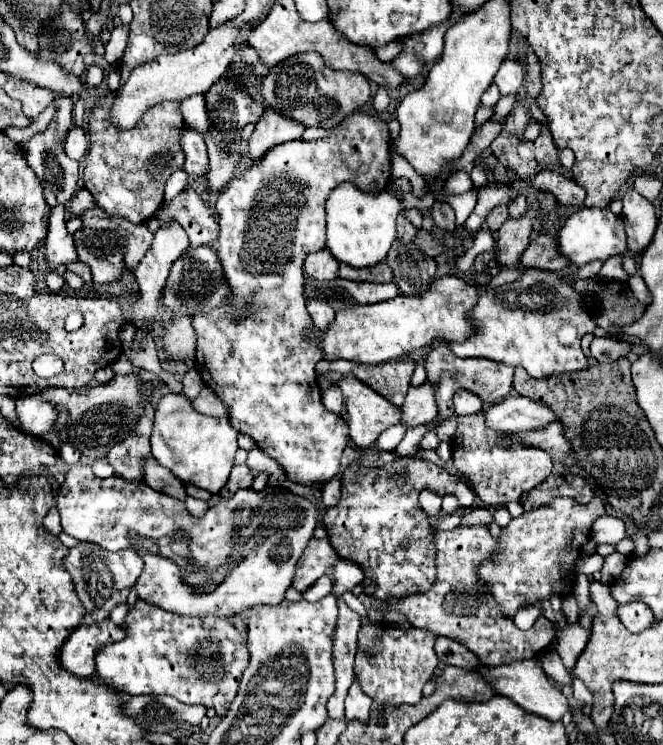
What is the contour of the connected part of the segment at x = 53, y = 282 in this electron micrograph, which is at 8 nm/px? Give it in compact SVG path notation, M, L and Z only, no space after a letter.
M56 271L49 272L45 278L45 282L51 292L59 292L59 290L65 288L65 278L61 274L57 274Z

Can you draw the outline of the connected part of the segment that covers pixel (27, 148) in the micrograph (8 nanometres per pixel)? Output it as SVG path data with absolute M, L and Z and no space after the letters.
M57 94L55 96L55 106L57 112L49 124L49 130L45 132L39 132L37 136L33 136L27 144L23 144L23 152L25 152L25 158L27 158L27 164L31 166L31 170L37 174L37 178L41 180L43 184L43 190L45 190L45 200L47 204L53 208L57 204L65 204L69 202L75 192L77 192L77 182L79 182L79 162L77 160L71 160L63 148L59 146L59 142L67 136L69 128L71 128L71 112L73 112L73 100L63 96L63 94Z

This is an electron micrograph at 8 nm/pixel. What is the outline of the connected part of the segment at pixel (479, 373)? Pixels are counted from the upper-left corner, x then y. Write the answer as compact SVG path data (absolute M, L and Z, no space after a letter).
M437 344L425 358L425 370L427 370L427 382L435 386L435 398L439 412L443 416L451 416L451 398L459 388L471 390L477 394L487 406L501 402L503 398L509 396L511 392L511 380L513 380L513 368L493 362L493 360L483 360L483 358L459 358L449 352L447 344Z

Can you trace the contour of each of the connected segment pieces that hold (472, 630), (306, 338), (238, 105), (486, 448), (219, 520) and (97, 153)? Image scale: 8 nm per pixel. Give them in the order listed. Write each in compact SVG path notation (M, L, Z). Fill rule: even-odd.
M459 526L451 532L435 532L433 538L437 546L437 580L425 598L399 598L389 602L379 602L383 610L397 610L407 616L409 624L415 628L431 630L435 636L447 636L469 648L485 666L507 664L515 660L527 660L541 654L555 640L557 628L547 618L537 618L533 628L523 632L515 626L513 618L499 614L495 598L489 590L483 590L475 578L479 562L495 550L495 538L491 538L487 526Z
M353 112L351 116L347 116L339 126L335 126L329 134L329 138L325 140L311 140L311 142L305 142L305 140L295 140L295 142L285 142L285 144L279 144L279 146L273 146L271 150L267 150L267 156L263 156L259 162L253 162L247 170L243 170L239 176L235 176L229 186L219 194L217 198L217 214L219 214L219 226L221 226L221 232L219 232L219 242L215 244L215 250L221 258L221 264L223 264L223 272L225 272L225 278L231 286L231 306L223 306L223 308L217 308L213 310L211 314L203 314L203 316L197 316L193 318L193 328L197 332L197 356L195 356L195 362L197 362L197 372L201 374L203 382L219 396L219 400L227 406L229 410L229 420L231 420L231 426L241 432L241 434L247 434L255 440L255 444L267 454L271 456L273 460L279 462L279 466L285 470L285 474L293 474L293 476L287 476L291 482L297 482L297 484L303 484L303 486L323 486L325 482L329 482L337 472L339 472L339 460L341 460L341 452L345 450L347 442L349 442L349 428L347 424L343 422L341 416L337 414L331 414L329 410L325 410L325 406L321 404L321 390L319 390L319 384L317 384L317 374L315 374L315 364L323 358L323 350L319 348L317 344L317 338L313 332L313 322L311 322L311 316L307 314L307 308L305 308L305 298L303 298L303 262L307 258L307 254L311 252L319 252L325 248L325 202L327 202L327 196L329 192L341 184L341 182L353 182L357 188L361 188L363 192L383 192L389 178L391 178L391 164L389 164L389 146L391 146L391 138L389 138L389 128L383 120L379 120L377 116L373 114L365 114L365 112ZM237 308L253 308L255 314L249 316L247 320L243 322L235 322L233 320L233 310Z
M239 76L219 78L219 82L215 86L211 86L211 90L205 94L205 98L207 98L207 116L211 118L211 130L207 132L207 138L205 138L207 152L209 152L209 172L203 174L201 180L205 182L205 190L215 194L215 192L223 190L235 174L235 168L241 158L241 146L239 146L241 130L245 128L245 124L257 122L265 108L263 108L263 104L259 104L257 100L251 98L251 94L247 92L247 88L243 86Z
M483 412L457 418L457 440L453 442L453 468L461 478L469 482L473 492L483 500L487 508L501 508L509 502L517 502L523 492L531 490L551 474L553 458L535 446L519 446L511 440L509 446L503 446L503 438L509 438L509 432L491 430L485 424Z
M83 464L69 468L67 480L59 488L55 502L65 534L81 542L99 544L109 552L117 552L121 546L133 546L137 550L145 562L141 580L135 584L139 598L145 598L163 610L187 616L233 616L259 604L279 604L295 578L297 560L313 538L319 518L319 508L313 500L295 496L281 486L267 486L261 492L255 492L253 488L237 490L229 500L219 498L219 504L209 508L203 518L195 518L177 498L169 498L147 484L127 482L119 476L101 480L93 476L91 466Z
M109 91L105 98L101 98L95 108L91 110L89 118L89 152L85 156L85 188L95 196L97 204L111 216L123 216L131 222L149 222L153 214L161 208L163 202L163 188L165 180L175 172L183 168L185 154L179 144L179 134L183 128L183 118L179 114L179 106L175 102L163 102L151 106L143 114L143 118L137 122L131 130L119 130L109 120L109 111L115 99L115 92Z

